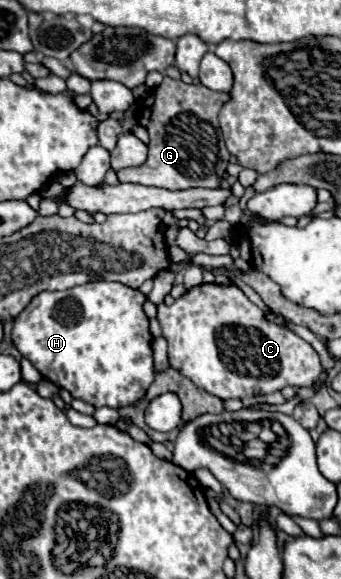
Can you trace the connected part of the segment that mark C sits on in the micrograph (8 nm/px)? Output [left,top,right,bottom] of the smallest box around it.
[156,283,322,399]

